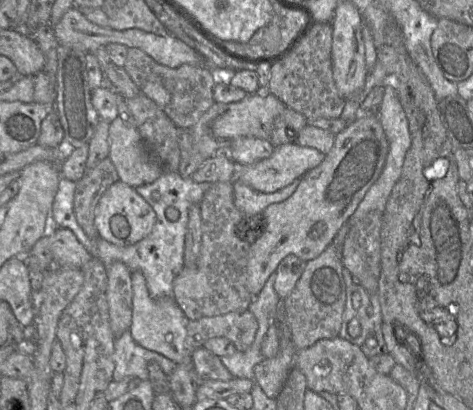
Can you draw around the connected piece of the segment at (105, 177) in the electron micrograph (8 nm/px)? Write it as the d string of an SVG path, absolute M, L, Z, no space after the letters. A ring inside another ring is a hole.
M110 158L104 159L96 167L85 172L76 183L74 214L84 232L97 238L94 225L95 208L105 191L119 180L118 173Z

